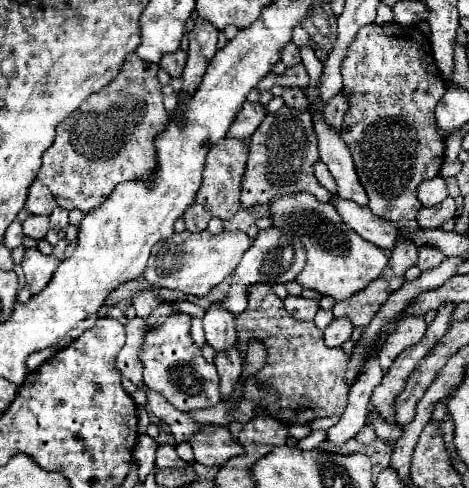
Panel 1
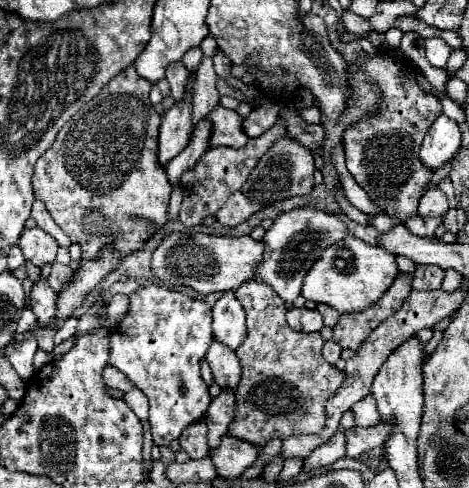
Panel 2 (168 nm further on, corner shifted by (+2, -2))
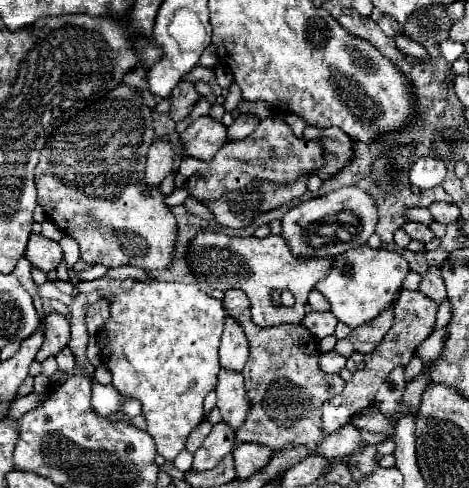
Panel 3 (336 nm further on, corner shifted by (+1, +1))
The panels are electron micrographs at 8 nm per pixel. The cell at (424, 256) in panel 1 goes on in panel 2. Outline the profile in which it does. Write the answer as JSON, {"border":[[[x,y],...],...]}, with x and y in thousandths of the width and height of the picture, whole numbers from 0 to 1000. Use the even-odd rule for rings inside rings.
{"border":[[[887,543],[883,572],[878,572],[878,592],[887,596],[917,596],[917,592],[938,592],[947,568],[947,551],[930,543]]]}

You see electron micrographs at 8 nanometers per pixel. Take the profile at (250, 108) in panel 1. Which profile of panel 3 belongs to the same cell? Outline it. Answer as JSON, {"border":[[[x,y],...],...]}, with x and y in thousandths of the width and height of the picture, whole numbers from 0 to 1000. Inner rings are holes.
{"border":[[[450,238],[420,242],[386,275],[386,295],[399,299],[394,316],[429,328],[446,328],[463,311],[463,303],[471,303],[480,291],[484,291],[484,258]]]}

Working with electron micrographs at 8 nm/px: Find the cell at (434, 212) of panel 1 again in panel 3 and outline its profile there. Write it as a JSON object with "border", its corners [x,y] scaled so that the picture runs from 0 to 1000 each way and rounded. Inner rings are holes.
{"border":[[[868,455],[868,459],[859,463],[859,471],[864,471],[864,475],[872,480],[872,488],[881,488],[881,492],[919,496],[919,492],[928,488],[928,480],[919,475],[919,467],[906,463],[906,459],[893,459],[893,455]]]}

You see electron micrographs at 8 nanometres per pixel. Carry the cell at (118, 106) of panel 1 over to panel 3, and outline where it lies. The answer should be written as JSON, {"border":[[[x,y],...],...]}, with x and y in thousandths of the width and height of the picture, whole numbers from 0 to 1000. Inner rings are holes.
{"border":[[[258,168],[203,213],[139,250],[96,295],[83,336],[75,344],[79,418],[96,439],[151,488],[168,496],[173,529],[186,541],[292,545],[305,553],[343,553],[365,541],[377,455],[365,426],[352,418],[352,398],[339,381],[309,373],[309,332],[318,299],[326,295],[326,230],[305,213],[301,189]]]}

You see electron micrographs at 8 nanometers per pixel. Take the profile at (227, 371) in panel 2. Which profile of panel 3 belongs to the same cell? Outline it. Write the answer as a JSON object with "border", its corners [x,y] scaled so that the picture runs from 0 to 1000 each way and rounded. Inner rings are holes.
{"border":[[[471,754],[463,770],[458,803],[463,803],[463,836],[471,840],[475,861],[497,881],[505,881],[510,869],[518,869],[518,861],[527,857],[527,840],[531,840],[522,795],[518,795],[518,766]]]}

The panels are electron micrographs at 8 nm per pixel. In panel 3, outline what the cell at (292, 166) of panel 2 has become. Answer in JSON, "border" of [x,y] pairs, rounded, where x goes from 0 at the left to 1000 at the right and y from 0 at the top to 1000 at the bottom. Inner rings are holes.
{"border":[[[655,357],[650,361],[638,361],[620,377],[591,377],[591,373],[574,373],[574,369],[544,369],[544,373],[527,377],[522,385],[514,385],[505,393],[480,398],[467,410],[441,410],[437,418],[454,430],[458,451],[471,463],[484,463],[484,467],[518,467],[518,463],[531,463],[557,434],[569,434],[569,430],[582,430],[582,426],[591,426],[591,422],[599,422],[608,414],[620,414],[625,406],[646,402],[650,389],[655,389]]]}

